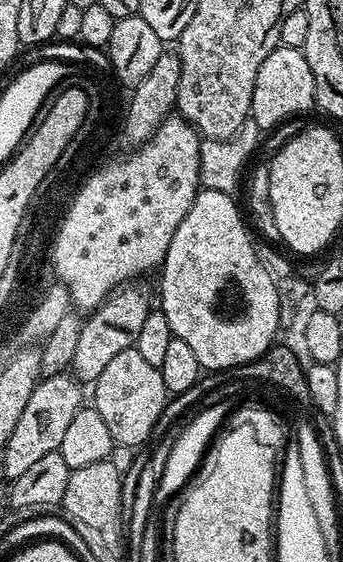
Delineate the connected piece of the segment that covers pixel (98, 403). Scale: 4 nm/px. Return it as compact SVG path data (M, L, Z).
M137 347L124 349L124 353L116 353L112 361L100 373L100 377L92 385L94 399L92 406L96 413L108 425L115 444L141 448L141 443L151 442L156 421L160 421L160 413L166 408L167 393L164 389L164 377L160 377L160 369L146 360L138 352Z

